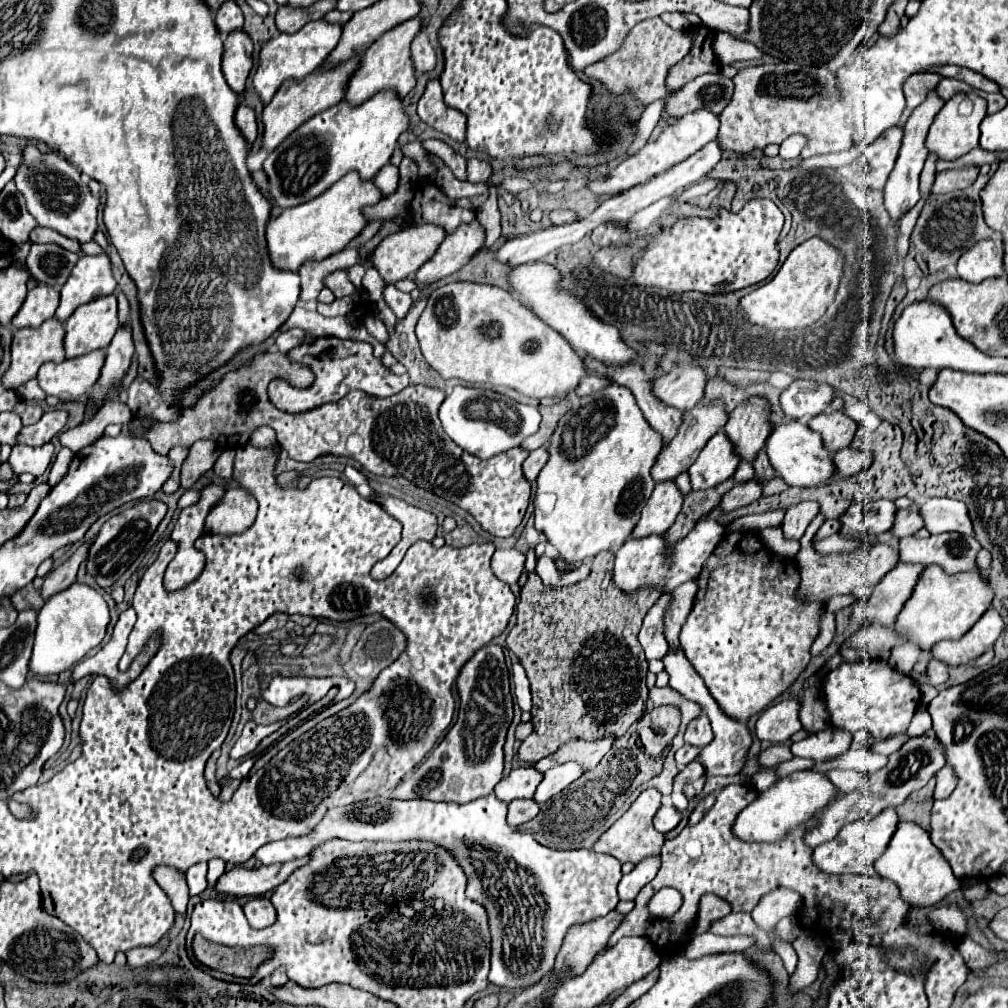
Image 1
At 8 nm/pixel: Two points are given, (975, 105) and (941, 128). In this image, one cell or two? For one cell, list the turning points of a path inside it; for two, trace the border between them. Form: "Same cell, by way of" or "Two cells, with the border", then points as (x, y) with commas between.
Same cell, by way of (974, 116), (953, 124)

